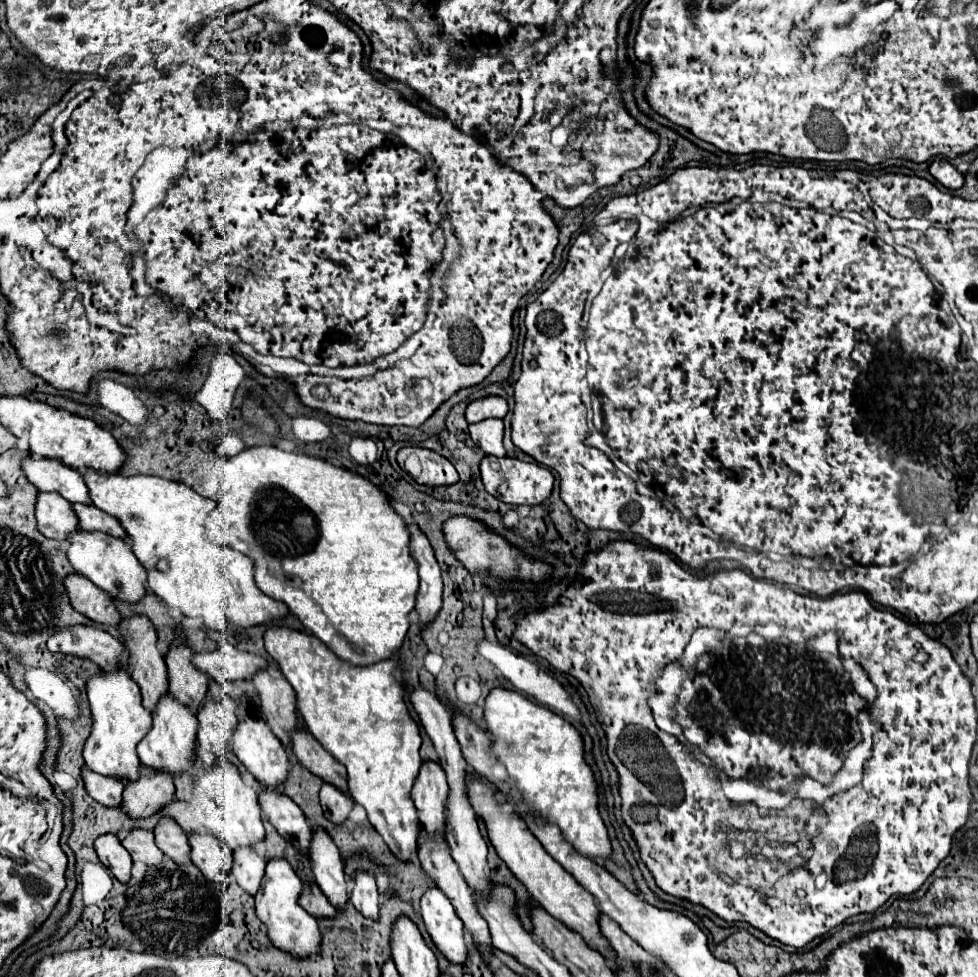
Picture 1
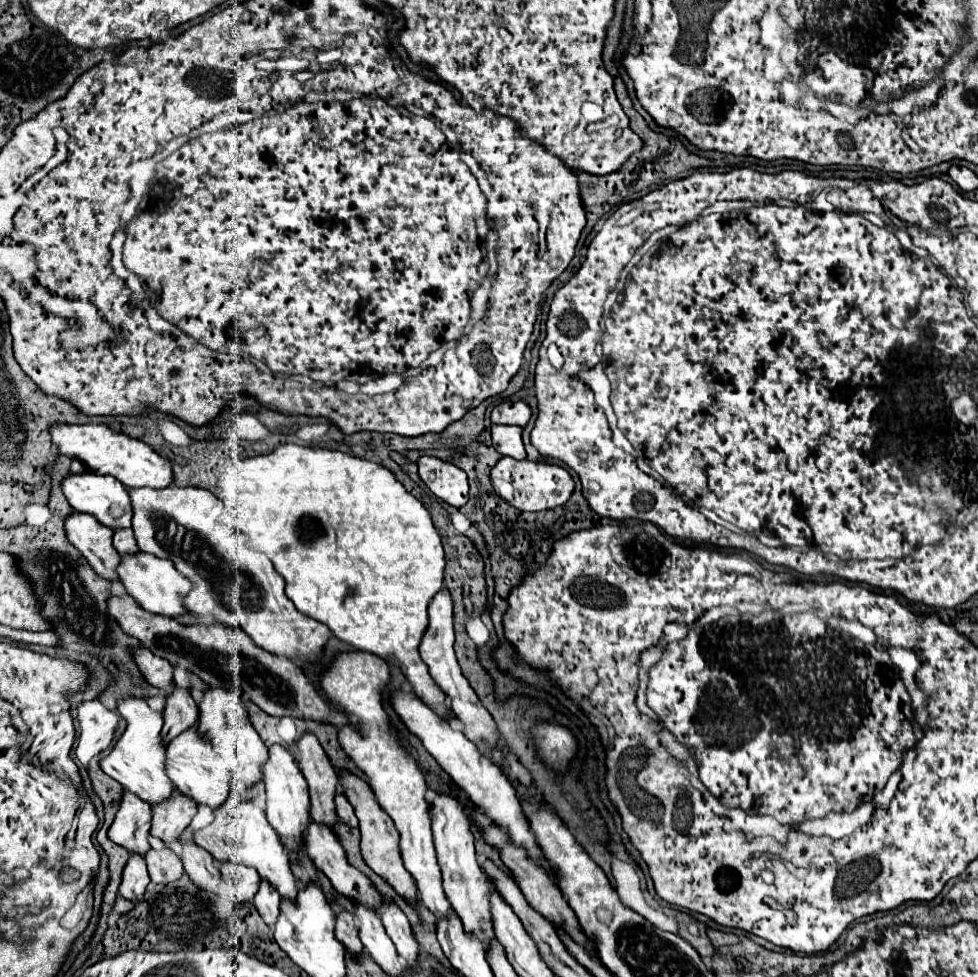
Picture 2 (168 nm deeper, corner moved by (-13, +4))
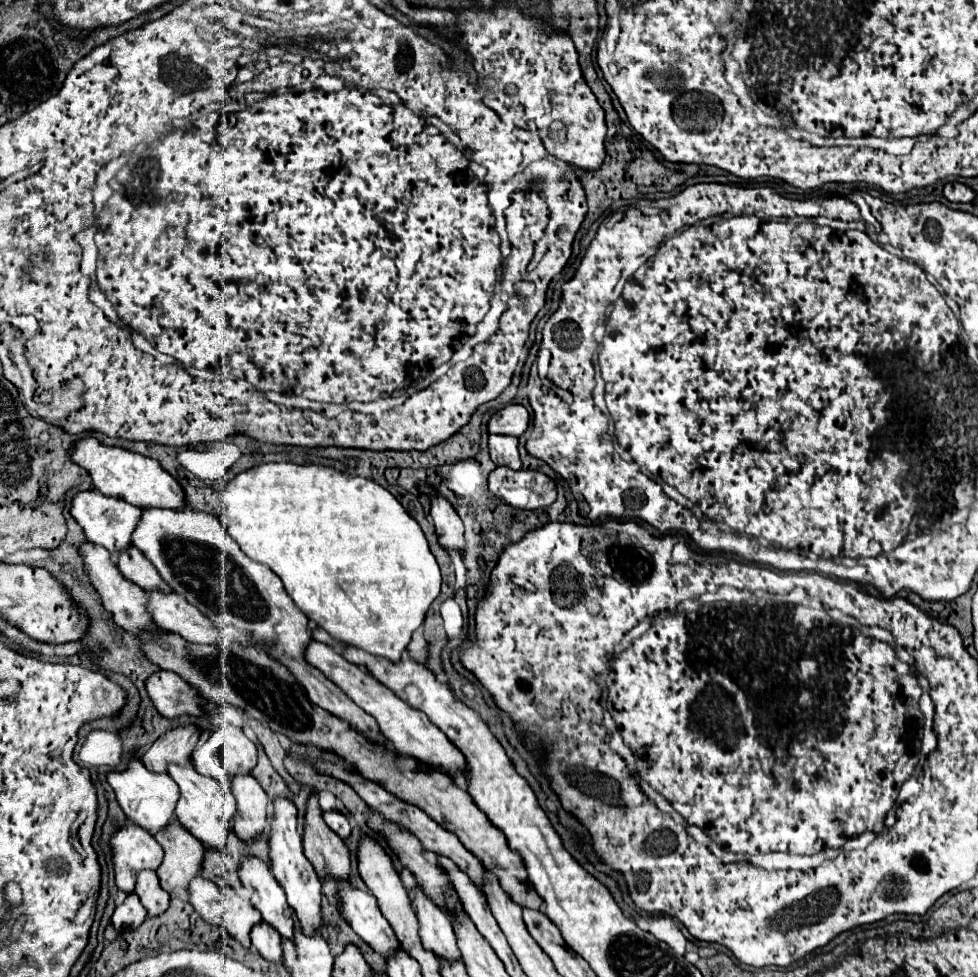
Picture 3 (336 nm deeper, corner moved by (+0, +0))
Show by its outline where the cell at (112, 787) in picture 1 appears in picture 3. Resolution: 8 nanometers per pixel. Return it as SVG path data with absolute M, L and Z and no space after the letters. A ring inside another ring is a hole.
M132 822L112 836L112 848L116 886L124 894L134 892L140 870L158 870L164 858L164 850L154 836L144 832L144 828L136 828Z

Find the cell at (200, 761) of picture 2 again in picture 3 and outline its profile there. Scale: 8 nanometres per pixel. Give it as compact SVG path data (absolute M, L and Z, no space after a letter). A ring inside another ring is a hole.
M172 764L172 768L168 768L168 774L172 776L172 780L180 786L182 796L180 796L180 804L176 806L176 818L180 820L180 824L196 838L200 840L204 846L208 848L216 848L220 852L224 852L226 848L226 840L228 834L234 828L234 818L236 818L236 800L230 792L230 784L222 784L214 778L202 776L198 774L192 766L178 766Z

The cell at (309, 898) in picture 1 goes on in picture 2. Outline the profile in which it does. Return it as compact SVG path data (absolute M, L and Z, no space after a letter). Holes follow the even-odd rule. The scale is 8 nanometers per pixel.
M341 910L335 916L335 936L343 942L343 946L347 950L353 950L353 952L363 950L363 944L361 944L359 934L357 934L357 926L353 922L353 916L347 910Z

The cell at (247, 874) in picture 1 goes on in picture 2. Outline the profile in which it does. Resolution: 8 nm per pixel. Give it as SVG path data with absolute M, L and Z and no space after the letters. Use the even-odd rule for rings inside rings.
M261 878L257 896L253 898L253 904L259 910L259 914L263 916L263 920L269 926L273 926L277 920L277 912L279 912L279 892L269 884L269 880Z

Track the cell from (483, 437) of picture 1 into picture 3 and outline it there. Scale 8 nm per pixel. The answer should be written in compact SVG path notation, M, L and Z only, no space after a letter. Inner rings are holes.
M490 434L488 446L490 446L490 458L496 466L508 466L512 470L522 468L522 460L518 456L518 438Z

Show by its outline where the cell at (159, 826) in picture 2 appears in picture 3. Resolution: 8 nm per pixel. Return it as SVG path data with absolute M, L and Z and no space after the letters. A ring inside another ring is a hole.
M172 822L154 838L164 848L164 864L156 872L160 878L160 886L168 894L174 894L174 890L182 890L188 894L190 882L202 870L204 846L196 842L194 836L178 822Z

